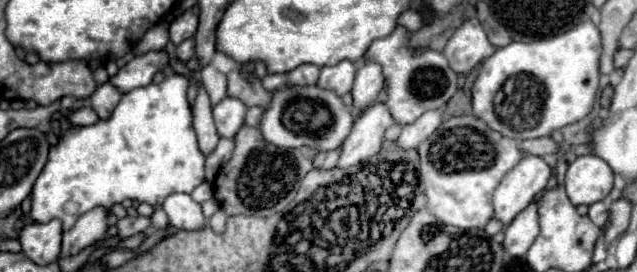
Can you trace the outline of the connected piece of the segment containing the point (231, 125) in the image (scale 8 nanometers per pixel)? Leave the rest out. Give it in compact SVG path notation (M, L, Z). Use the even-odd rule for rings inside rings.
M223 98L215 108L213 108L213 118L219 136L235 136L235 132L243 126L247 106L239 98Z

